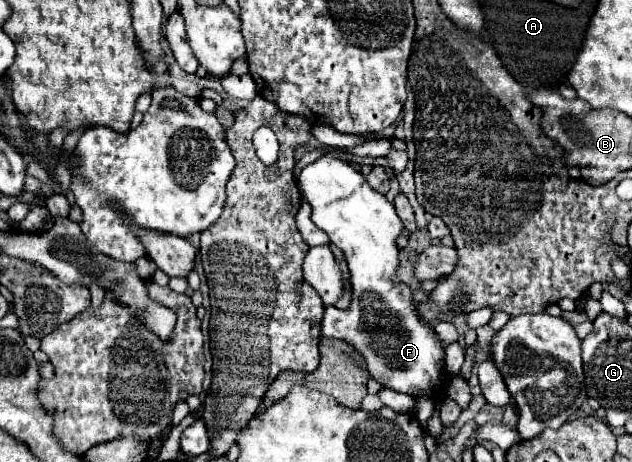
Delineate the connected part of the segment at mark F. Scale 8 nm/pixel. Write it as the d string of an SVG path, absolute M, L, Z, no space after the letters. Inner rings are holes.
M321 156L319 160L307 164L299 174L299 188L305 200L313 208L311 220L315 222L317 228L327 232L329 240L337 248L343 250L351 274L351 292L353 292L351 304L347 310L325 306L325 314L321 320L321 334L349 342L365 358L369 376L373 380L379 380L385 388L403 392L415 400L427 396L429 400L439 402L445 396L443 342L437 336L437 332L431 328L431 324L421 322L421 318L417 318L417 302L413 300L413 290L397 278L397 270L399 270L397 238L403 234L403 224L395 212L393 202L389 202L383 194L375 192L367 184L365 176L357 172L351 164L331 156Z

